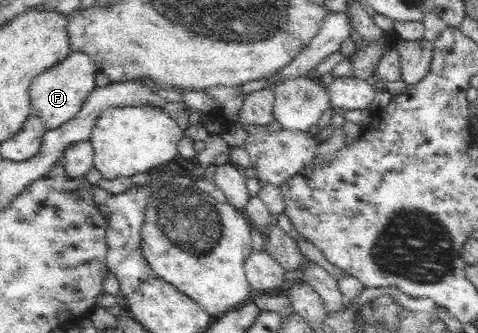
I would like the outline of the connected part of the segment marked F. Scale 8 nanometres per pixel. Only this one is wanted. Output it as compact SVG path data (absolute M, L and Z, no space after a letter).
M77 51L67 54L57 65L32 79L28 91L31 109L37 112L46 131L58 129L81 112L88 96L96 88L94 78L97 73L93 60L84 52Z

